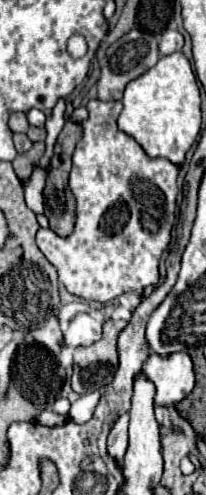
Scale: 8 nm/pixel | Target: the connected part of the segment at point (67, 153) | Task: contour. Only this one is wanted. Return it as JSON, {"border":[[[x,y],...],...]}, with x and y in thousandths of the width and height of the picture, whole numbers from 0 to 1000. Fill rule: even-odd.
{"border":[[[330,242],[330,246],[311,251],[311,263],[291,267],[291,275],[282,275],[282,283],[272,283],[262,315],[252,315],[243,335],[233,335],[233,372],[223,372],[223,380],[214,380],[214,416],[223,416],[223,420],[214,420],[214,436],[233,440],[243,461],[252,461],[282,477],[301,477],[301,481],[320,481],[320,477],[350,473],[350,465],[359,465],[359,444],[369,444],[369,432],[359,432],[369,408],[359,408],[359,396],[350,396],[350,388],[340,388],[340,380],[330,380],[330,352],[340,352],[340,339],[350,339],[350,307],[359,307],[359,299],[369,299],[369,291],[379,291],[388,279],[398,279],[398,255]]]}

